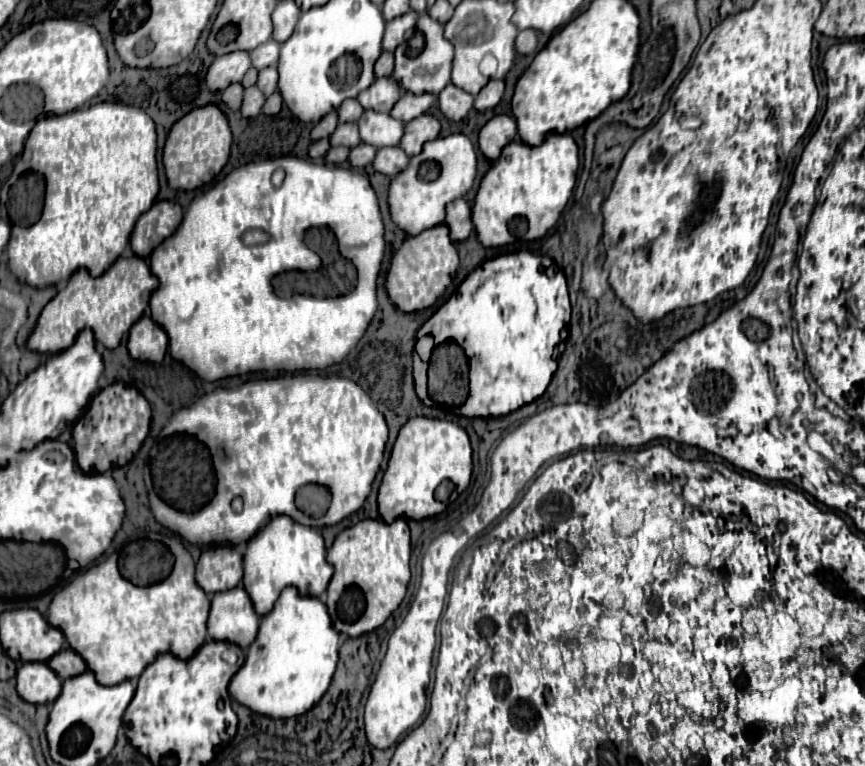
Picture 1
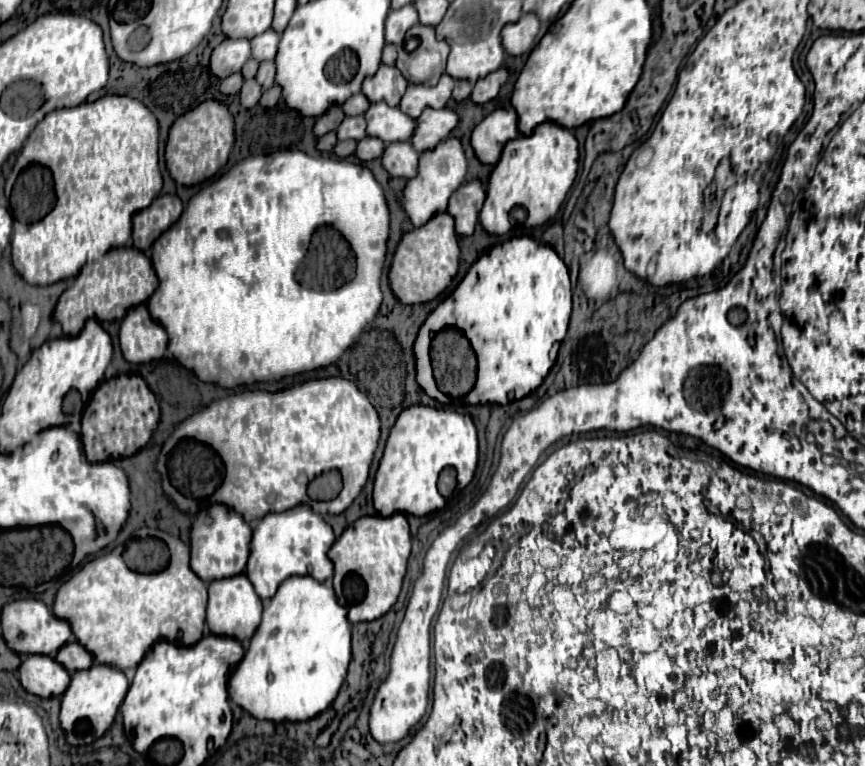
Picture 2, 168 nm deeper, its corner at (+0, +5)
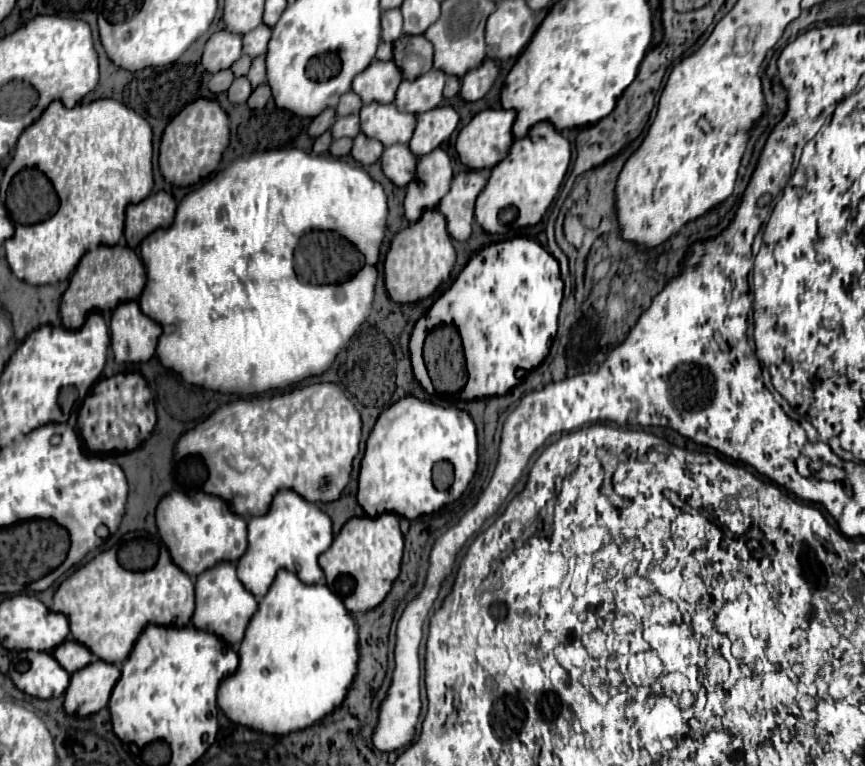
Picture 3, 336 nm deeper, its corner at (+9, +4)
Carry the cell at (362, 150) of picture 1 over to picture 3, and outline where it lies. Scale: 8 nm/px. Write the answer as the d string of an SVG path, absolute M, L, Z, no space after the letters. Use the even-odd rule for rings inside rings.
M359 134L355 140L353 140L353 150L351 150L351 156L361 162L361 164L373 164L381 158L381 152L383 152L383 144L379 140L373 140L373 138L367 138L365 134Z

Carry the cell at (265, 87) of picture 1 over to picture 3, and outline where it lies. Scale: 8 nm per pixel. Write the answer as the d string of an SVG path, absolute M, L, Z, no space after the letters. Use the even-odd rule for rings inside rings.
M257 56L257 58L253 60L247 78L249 78L249 82L253 84L253 88L257 88L259 84L263 84L263 82L267 80L267 76L265 76L265 56Z

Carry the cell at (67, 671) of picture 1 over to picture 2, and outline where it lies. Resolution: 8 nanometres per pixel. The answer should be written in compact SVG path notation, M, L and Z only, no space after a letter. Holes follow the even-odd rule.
M66 643L58 655L56 655L58 663L62 663L70 673L76 673L76 671L82 671L82 669L88 669L92 663L94 663L94 657L92 653L82 647L80 643Z

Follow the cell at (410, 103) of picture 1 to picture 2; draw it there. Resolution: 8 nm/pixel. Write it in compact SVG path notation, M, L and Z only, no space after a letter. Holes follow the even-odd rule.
M442 75L438 85L434 87L424 87L424 85L408 85L402 101L400 101L400 109L410 115L410 117L420 117L420 113L426 109L426 107L432 107L432 109L442 109L446 107L446 97L450 101L450 95L452 95L452 89L454 89L454 79L450 75Z

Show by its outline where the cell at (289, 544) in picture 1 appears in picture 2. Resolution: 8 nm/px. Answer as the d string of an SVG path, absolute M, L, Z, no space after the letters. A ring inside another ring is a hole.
M296 505L282 513L270 513L262 517L254 527L254 537L250 545L250 559L246 565L246 575L254 583L260 599L270 599L278 585L290 575L308 575L316 581L326 581L332 577L332 561L328 559L328 549L336 541L332 527L314 513L308 505Z

